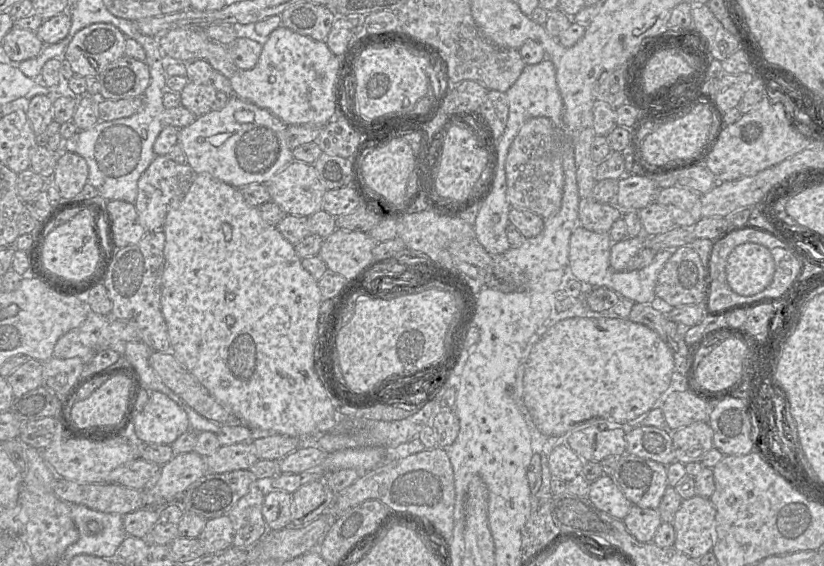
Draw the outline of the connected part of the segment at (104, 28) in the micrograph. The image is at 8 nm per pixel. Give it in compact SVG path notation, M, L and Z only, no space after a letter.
M94 23L79 30L67 46L62 59L69 62L74 74L97 76L110 63L125 55L126 36L108 23Z

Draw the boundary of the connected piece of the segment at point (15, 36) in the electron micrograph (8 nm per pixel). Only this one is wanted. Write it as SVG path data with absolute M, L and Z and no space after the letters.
M13 27L1 44L9 58L16 62L37 56L45 45L36 32L19 27Z

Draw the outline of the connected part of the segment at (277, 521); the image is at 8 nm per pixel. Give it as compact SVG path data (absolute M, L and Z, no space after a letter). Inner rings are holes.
M267 487L262 515L268 531L281 530L292 525L291 502L292 494Z

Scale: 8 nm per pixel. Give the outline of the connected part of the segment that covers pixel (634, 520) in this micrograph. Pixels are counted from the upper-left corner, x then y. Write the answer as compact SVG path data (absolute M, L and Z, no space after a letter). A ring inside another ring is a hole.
M632 505L627 516L623 519L623 523L635 539L647 543L652 542L662 521L658 510Z

